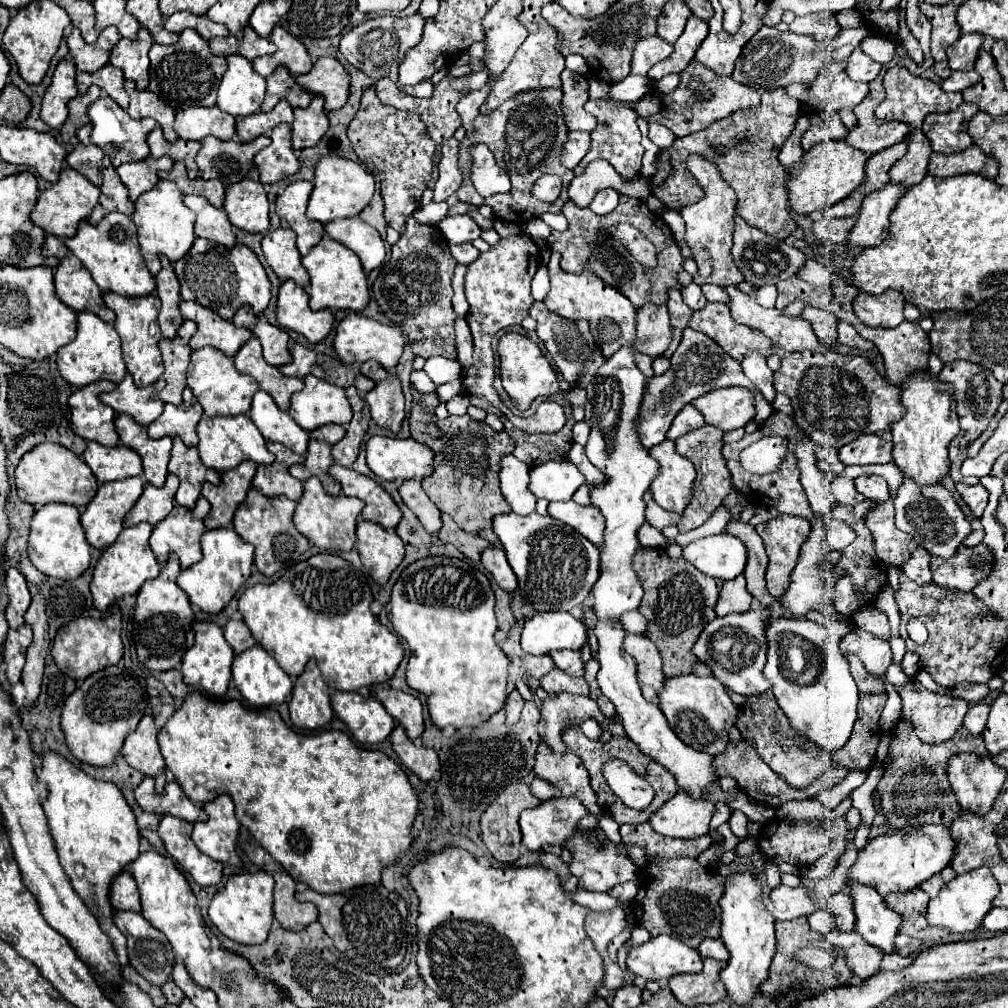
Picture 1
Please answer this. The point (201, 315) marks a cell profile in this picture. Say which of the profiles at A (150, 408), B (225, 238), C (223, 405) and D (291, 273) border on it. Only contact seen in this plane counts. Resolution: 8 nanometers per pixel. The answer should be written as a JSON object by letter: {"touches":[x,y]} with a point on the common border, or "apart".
{"A":"apart","B":"apart","C":{"touches":[214,348]},"D":"apart"}

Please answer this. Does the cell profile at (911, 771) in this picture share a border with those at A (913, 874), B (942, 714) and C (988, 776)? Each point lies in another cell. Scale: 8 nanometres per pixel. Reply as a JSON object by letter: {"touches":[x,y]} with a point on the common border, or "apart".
{"A":{"touches":[922,825]},"B":{"touches":[954,733]},"C":{"touches":[954,794]}}

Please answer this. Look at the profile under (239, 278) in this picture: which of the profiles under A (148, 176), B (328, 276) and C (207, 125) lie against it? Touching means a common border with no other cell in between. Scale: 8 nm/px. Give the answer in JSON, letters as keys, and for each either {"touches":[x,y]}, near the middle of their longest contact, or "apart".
{"A":"apart","B":"apart","C":"apart"}

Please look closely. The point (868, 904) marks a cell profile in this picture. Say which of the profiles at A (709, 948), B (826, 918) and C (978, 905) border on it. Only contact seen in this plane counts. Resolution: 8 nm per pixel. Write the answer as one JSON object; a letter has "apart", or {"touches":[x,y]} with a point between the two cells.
{"A":"apart","B":"apart","C":"apart"}

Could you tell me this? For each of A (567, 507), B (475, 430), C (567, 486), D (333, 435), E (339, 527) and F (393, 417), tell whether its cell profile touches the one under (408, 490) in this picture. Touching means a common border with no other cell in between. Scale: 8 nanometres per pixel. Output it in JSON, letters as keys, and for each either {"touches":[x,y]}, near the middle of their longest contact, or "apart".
{"A":"apart","B":{"touches":[430,498]},"C":"apart","D":"apart","E":"apart","F":"apart"}

